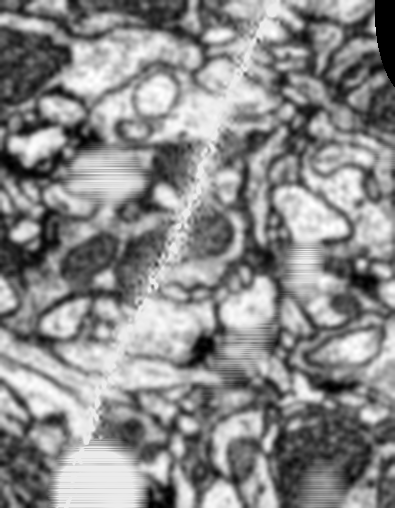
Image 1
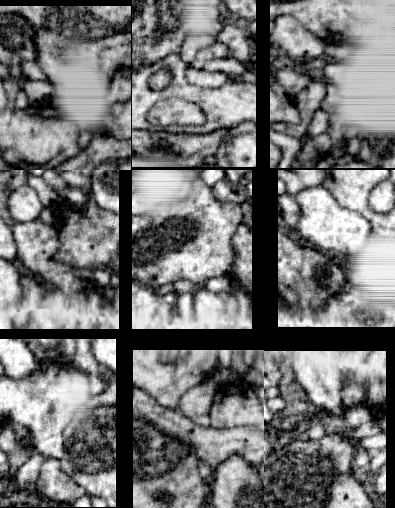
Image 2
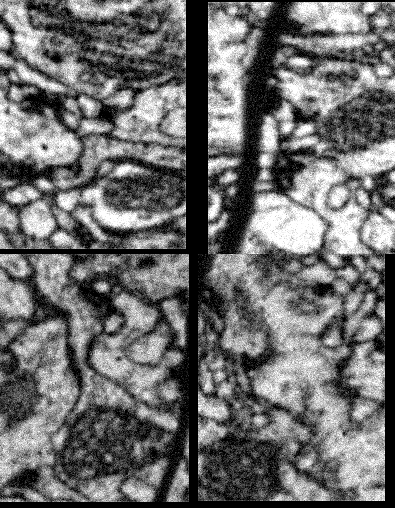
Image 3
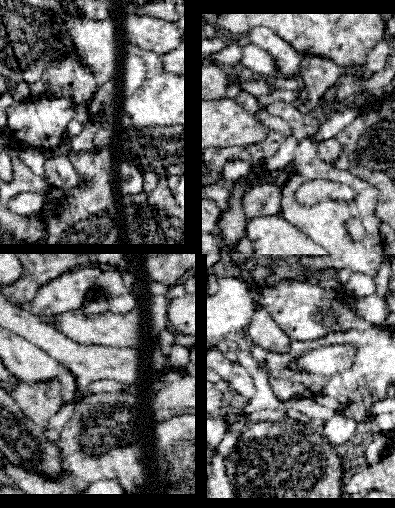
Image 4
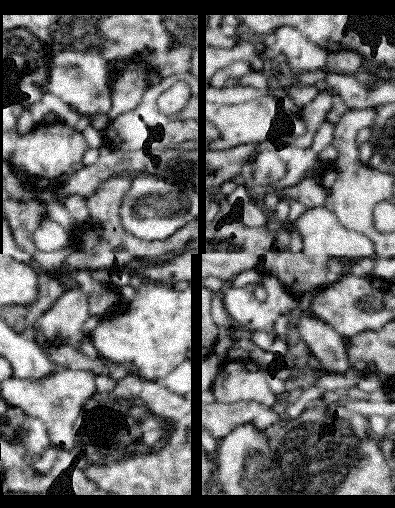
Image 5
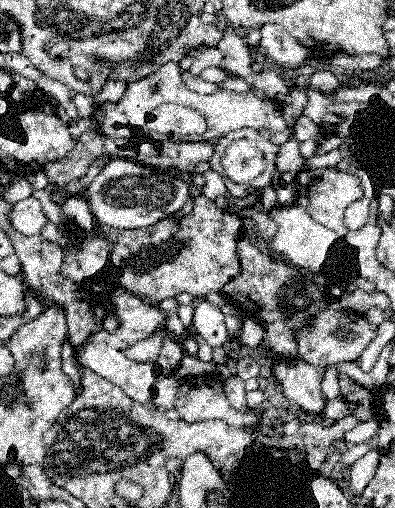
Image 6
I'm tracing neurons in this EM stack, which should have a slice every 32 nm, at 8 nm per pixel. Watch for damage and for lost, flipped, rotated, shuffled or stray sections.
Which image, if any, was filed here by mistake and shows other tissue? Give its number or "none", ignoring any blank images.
none

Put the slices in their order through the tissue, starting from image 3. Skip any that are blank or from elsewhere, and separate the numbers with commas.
3, 6, 2, 5, 4, 1

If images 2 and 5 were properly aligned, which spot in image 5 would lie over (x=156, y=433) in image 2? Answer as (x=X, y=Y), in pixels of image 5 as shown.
(x=148, y=412)

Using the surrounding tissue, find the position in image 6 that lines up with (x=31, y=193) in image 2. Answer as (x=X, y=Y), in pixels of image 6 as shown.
(x=33, y=205)

